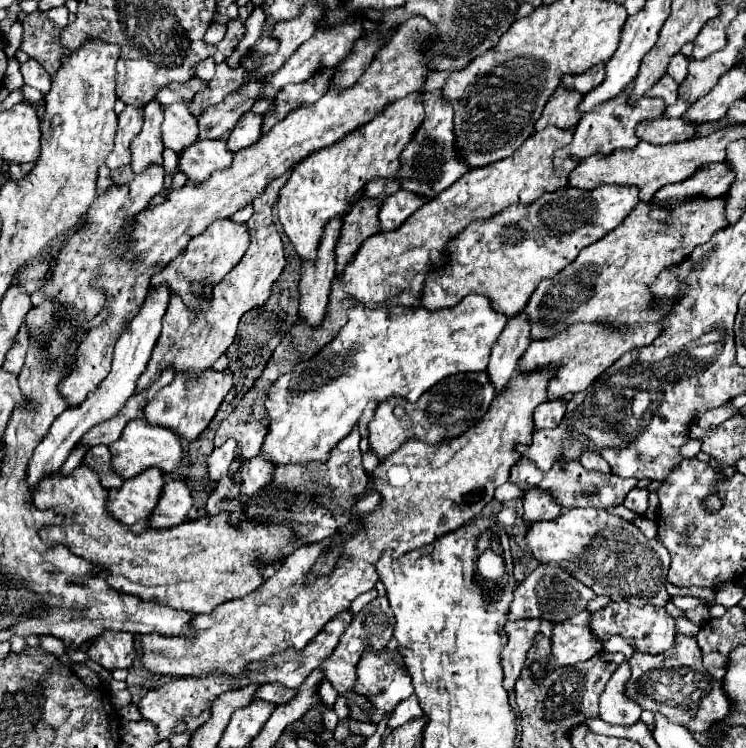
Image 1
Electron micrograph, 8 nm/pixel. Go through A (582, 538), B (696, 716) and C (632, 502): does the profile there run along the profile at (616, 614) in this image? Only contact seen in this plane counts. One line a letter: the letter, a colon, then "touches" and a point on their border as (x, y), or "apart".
A: touches (637, 605)
B: touches (660, 652)
C: apart

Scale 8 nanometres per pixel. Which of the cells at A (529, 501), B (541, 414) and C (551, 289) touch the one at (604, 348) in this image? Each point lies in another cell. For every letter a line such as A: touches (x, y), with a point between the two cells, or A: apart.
A: apart
B: touches (555, 399)
C: touches (595, 323)

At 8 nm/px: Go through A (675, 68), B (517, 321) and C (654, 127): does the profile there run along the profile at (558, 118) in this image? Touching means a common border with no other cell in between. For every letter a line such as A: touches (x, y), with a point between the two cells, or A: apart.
A: apart
B: apart
C: apart

